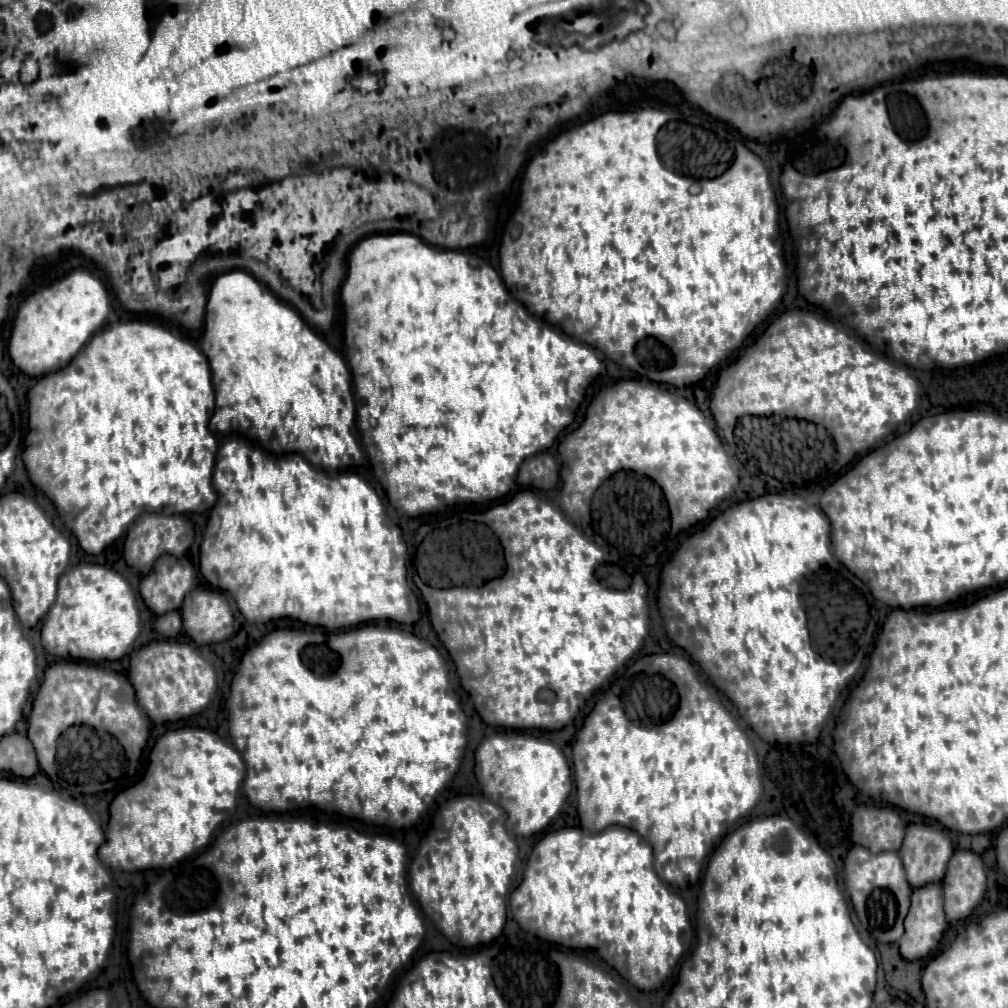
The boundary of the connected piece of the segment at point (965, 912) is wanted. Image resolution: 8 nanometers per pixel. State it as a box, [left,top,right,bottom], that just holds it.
[941,850,985,922]

